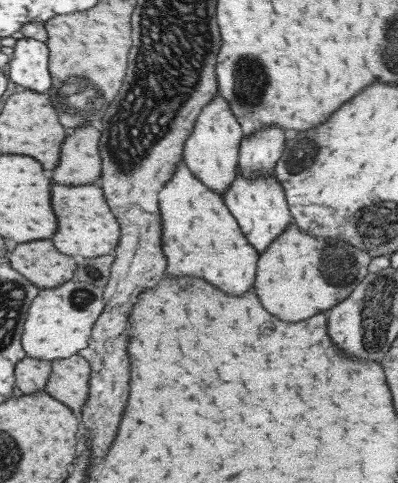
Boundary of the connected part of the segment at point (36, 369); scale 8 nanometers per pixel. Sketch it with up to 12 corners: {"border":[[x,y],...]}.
{"border":[[25,357],[17,387],[27,394],[46,388],[52,361]]}

